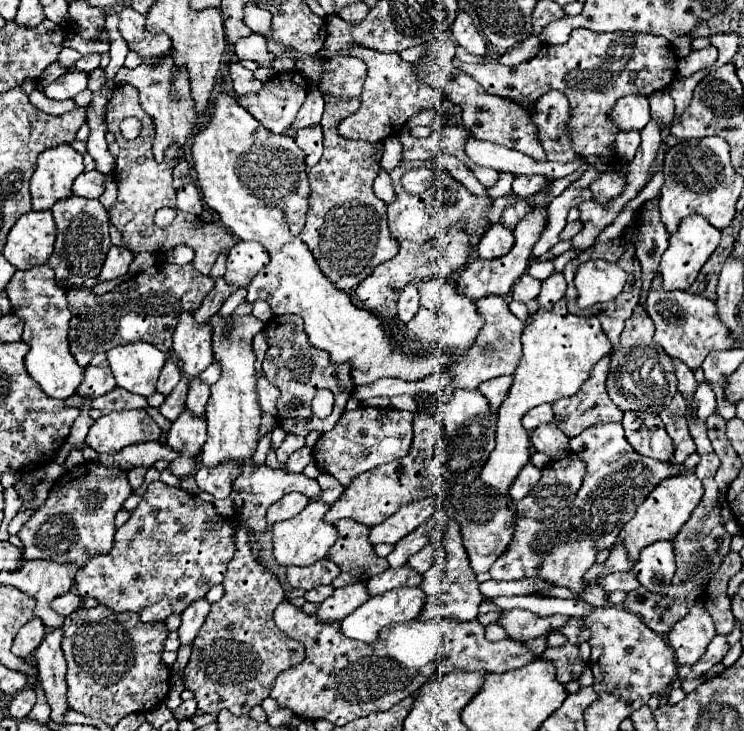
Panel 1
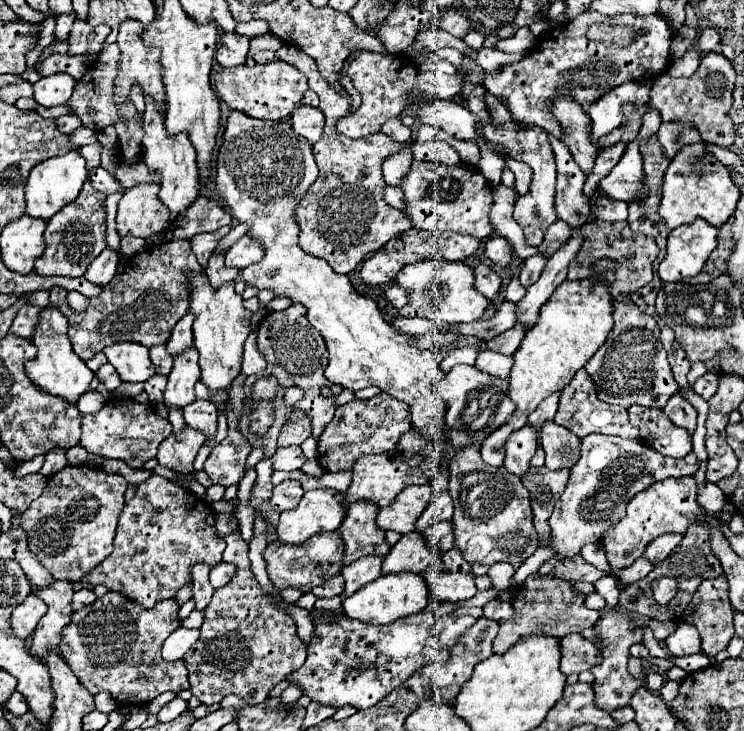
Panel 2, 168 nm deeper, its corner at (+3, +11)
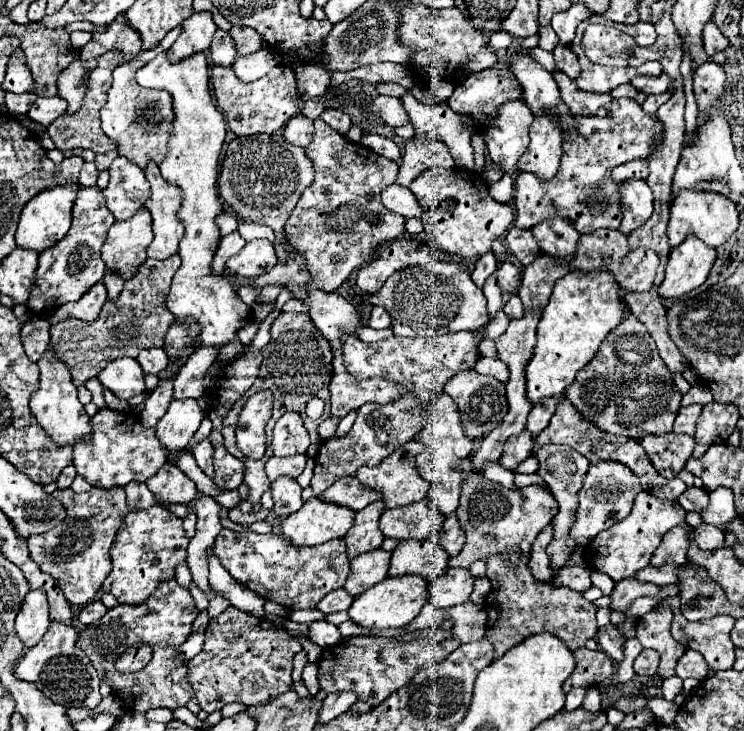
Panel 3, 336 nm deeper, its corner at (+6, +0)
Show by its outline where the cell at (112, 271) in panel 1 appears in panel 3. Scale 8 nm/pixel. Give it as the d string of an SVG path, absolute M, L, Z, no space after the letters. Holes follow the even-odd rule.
M98 281L94 287L90 287L78 301L74 303L66 303L62 307L58 307L52 315L50 315L50 323L58 323L62 319L66 319L68 315L76 315L82 321L94 321L98 317L98 311L102 309L102 305L106 303L108 295L106 295L106 287L102 281Z

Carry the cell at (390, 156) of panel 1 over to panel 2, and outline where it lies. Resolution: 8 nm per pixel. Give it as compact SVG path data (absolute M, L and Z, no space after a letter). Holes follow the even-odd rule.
M405 144L405 148L399 154L393 154L383 162L383 180L389 186L401 186L401 180L405 178L405 172L409 172L411 162L411 146Z

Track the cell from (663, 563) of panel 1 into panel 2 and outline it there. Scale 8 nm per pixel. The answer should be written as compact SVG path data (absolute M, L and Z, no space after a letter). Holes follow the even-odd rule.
M665 534L665 536L659 536L657 540L653 540L653 542L647 546L645 558L651 560L653 564L659 564L659 562L663 562L663 560L671 554L671 550L673 550L681 540L683 540L681 534Z

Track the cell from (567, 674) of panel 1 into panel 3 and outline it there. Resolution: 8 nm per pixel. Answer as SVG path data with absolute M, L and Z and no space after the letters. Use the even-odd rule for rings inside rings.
M586 647L574 651L576 667L564 681L564 691L574 687L598 687L612 675L612 659L604 651L590 651Z

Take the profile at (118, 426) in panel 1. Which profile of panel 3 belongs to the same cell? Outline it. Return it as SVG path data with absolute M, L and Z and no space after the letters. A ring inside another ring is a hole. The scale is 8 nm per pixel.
M104 407L90 419L90 427L90 441L74 443L74 467L78 475L94 487L108 489L114 485L124 487L130 481L146 481L168 461L168 449L160 443L156 431L152 427L144 429L140 417L134 413L120 413Z

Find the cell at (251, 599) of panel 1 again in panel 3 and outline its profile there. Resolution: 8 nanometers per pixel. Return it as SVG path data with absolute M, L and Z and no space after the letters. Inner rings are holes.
M230 605L222 615L210 619L204 635L204 649L186 663L188 683L194 687L202 711L214 713L232 701L264 705L292 689L292 659L302 647L284 627L264 623L264 619Z

